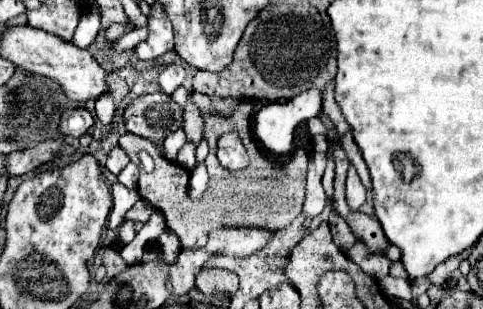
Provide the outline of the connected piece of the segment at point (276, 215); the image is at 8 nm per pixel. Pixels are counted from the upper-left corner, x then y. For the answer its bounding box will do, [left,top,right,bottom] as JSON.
[120,93,308,249]

